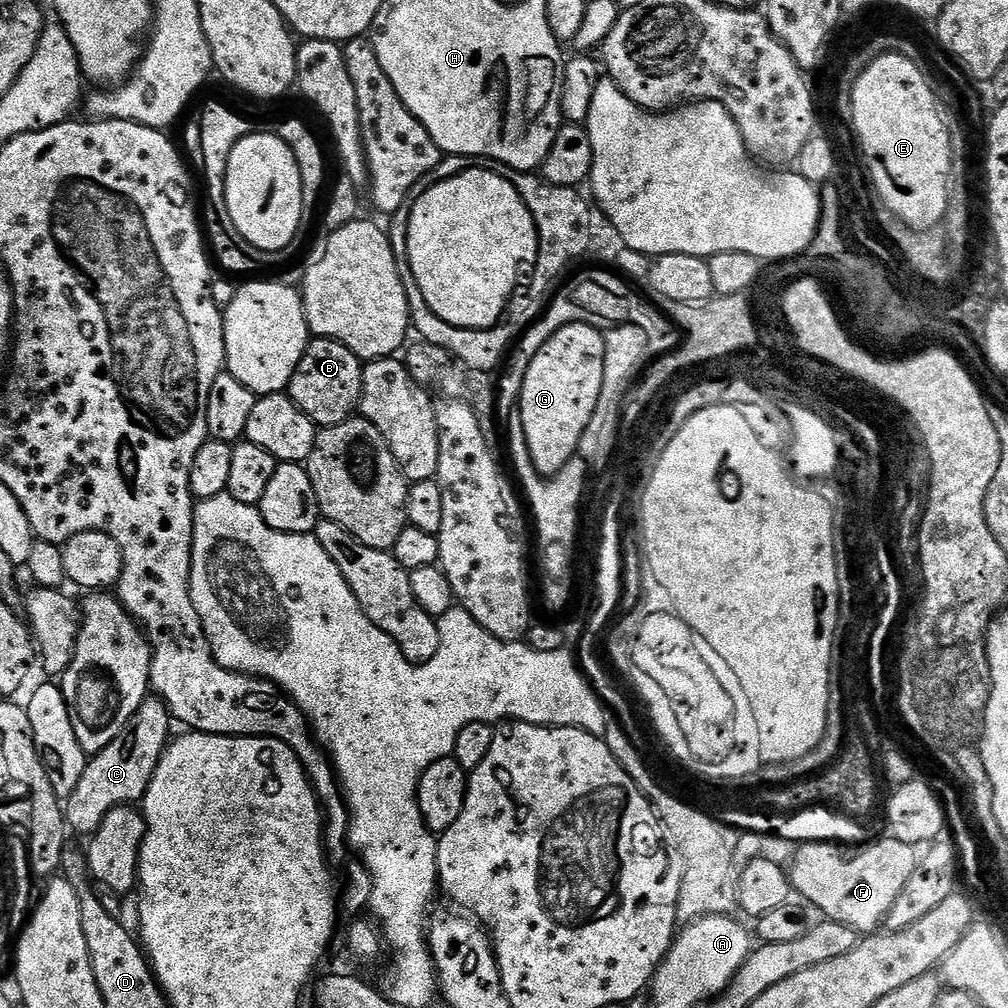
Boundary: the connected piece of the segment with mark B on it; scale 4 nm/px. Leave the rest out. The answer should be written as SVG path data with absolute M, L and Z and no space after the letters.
M316 338L304 351L302 362L292 375L286 395L320 428L329 428L349 419L357 411L365 369L362 361L337 340Z

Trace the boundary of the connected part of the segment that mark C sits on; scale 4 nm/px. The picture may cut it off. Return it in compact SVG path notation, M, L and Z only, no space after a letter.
M146 698L142 701L126 726L116 735L114 742L110 742L110 746L89 759L82 778L78 778L74 794L66 798L67 827L71 831L73 828L74 831L81 832L84 838L91 837L110 810L143 801L158 762L164 757L164 749L170 743L172 728L174 729L174 721L163 700Z

